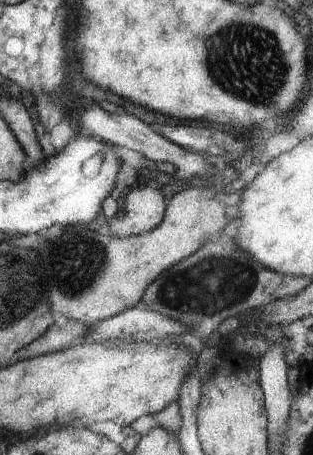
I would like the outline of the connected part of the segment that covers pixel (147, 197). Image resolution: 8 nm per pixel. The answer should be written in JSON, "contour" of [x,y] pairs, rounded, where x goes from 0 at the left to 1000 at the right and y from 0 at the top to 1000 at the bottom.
{"contour":[[[470,407],[415,411],[390,442],[396,448],[393,473],[367,473],[351,481],[348,514],[367,510],[380,519],[406,521],[476,508],[514,490],[534,457],[527,433],[514,426],[514,418]]]}

